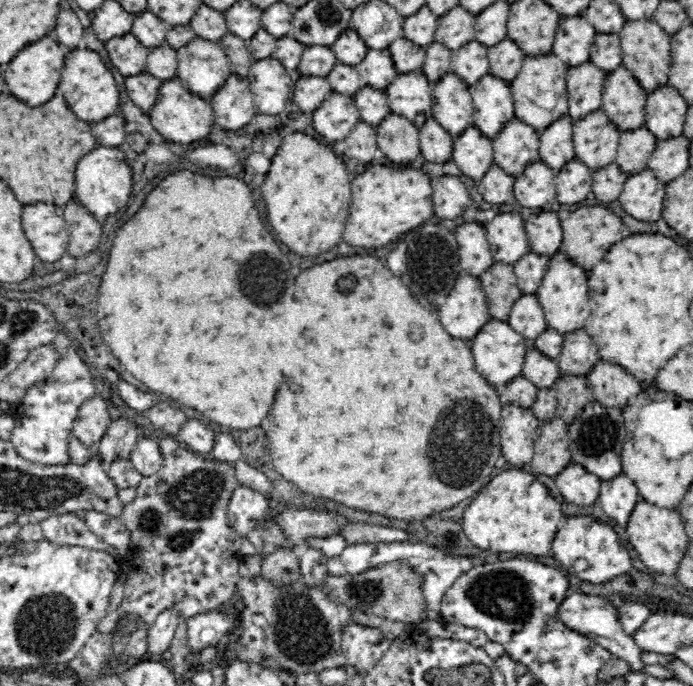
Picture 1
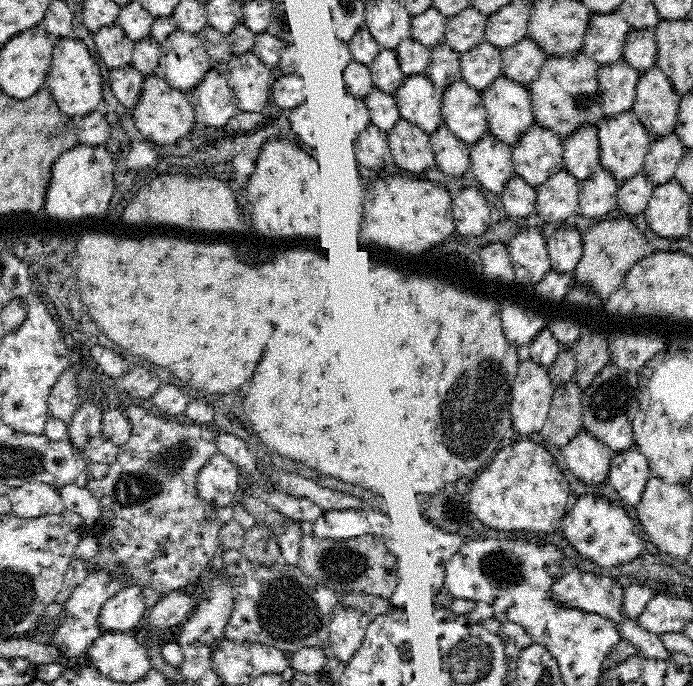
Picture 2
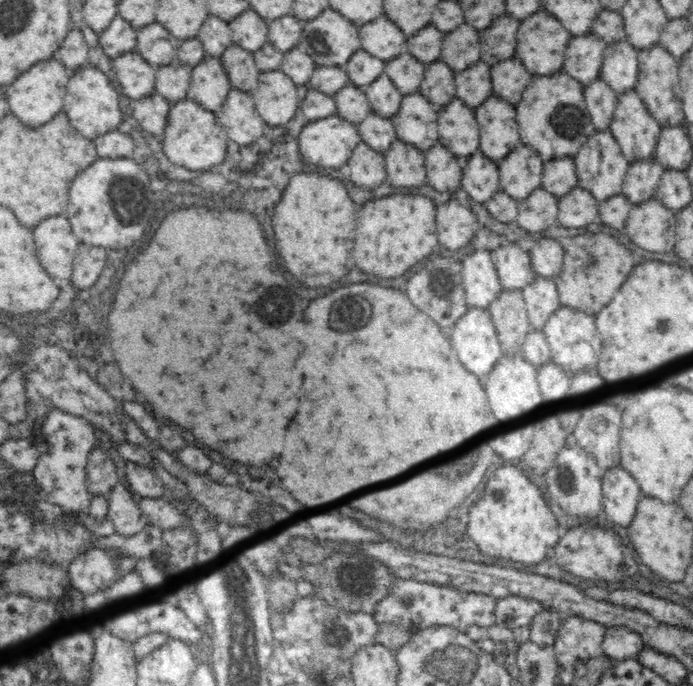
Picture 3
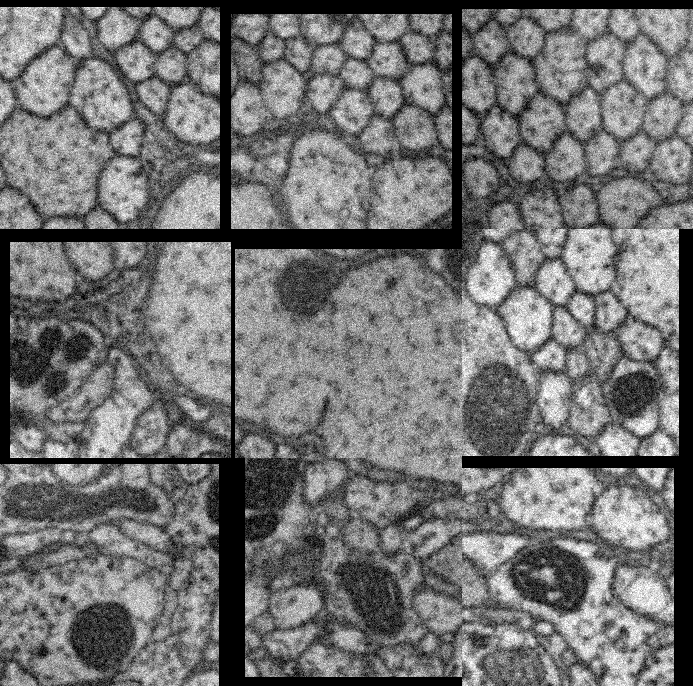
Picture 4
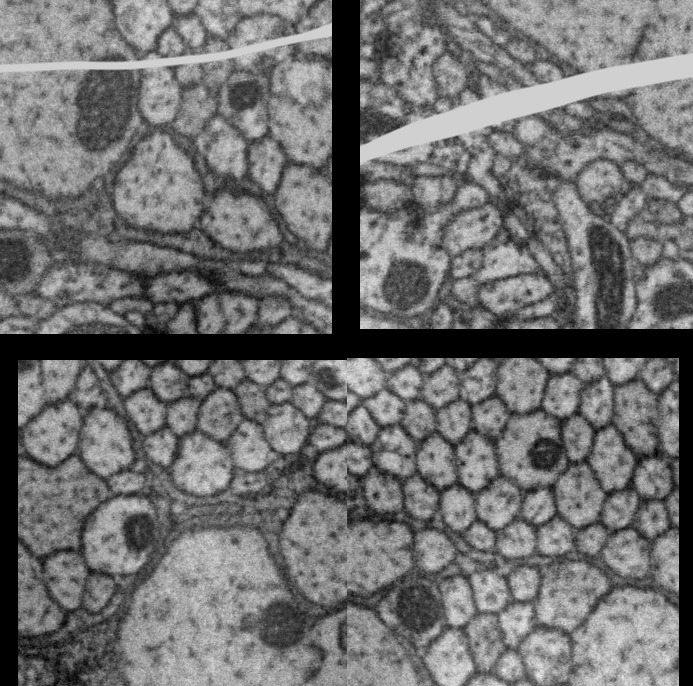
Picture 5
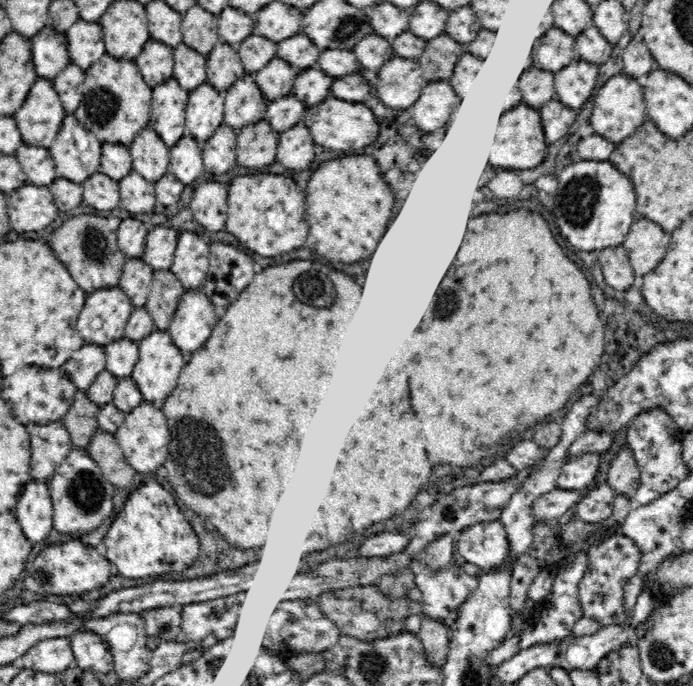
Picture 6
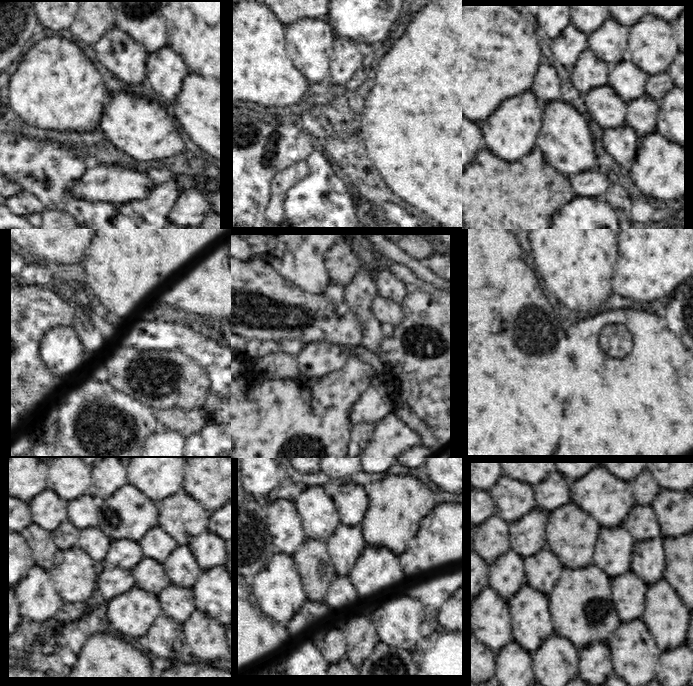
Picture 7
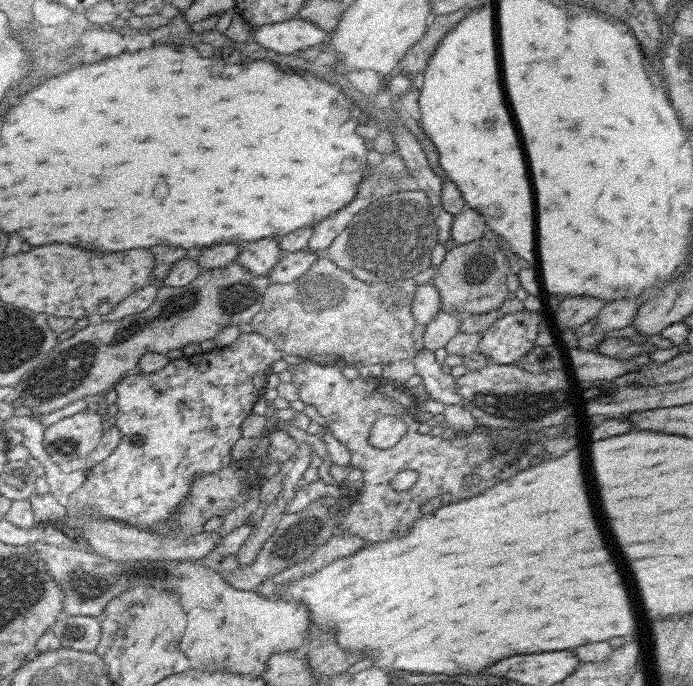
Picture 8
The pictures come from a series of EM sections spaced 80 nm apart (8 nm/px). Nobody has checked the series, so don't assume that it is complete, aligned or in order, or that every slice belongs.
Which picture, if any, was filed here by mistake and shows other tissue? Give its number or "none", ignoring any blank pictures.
8

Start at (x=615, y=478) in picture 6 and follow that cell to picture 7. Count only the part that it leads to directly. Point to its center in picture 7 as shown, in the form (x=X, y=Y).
(x=342, y=264)

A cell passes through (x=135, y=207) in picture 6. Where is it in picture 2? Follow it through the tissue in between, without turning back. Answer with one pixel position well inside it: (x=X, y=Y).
(x=559, y=198)

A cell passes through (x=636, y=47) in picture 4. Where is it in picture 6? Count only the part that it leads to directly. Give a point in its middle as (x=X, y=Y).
(x=41, y=116)

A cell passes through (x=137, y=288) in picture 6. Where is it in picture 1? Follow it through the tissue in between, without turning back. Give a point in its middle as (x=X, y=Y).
(x=530, y=271)

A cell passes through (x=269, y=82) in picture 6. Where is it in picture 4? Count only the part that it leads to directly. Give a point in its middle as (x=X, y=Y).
(x=389, y=60)

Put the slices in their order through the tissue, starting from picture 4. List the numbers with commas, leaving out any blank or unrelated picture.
4, 1, 2, 7, 5, 3, 6

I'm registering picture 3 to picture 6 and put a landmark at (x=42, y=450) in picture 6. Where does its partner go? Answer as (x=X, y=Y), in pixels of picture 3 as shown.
(x=609, y=440)

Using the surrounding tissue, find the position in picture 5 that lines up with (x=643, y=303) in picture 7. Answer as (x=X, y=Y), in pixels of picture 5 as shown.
(x=355, y=592)

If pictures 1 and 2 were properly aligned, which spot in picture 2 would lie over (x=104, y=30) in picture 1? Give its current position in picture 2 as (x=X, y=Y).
(x=92, y=17)

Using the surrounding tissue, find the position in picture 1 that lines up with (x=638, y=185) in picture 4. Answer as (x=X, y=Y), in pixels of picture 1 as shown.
(x=605, y=213)

